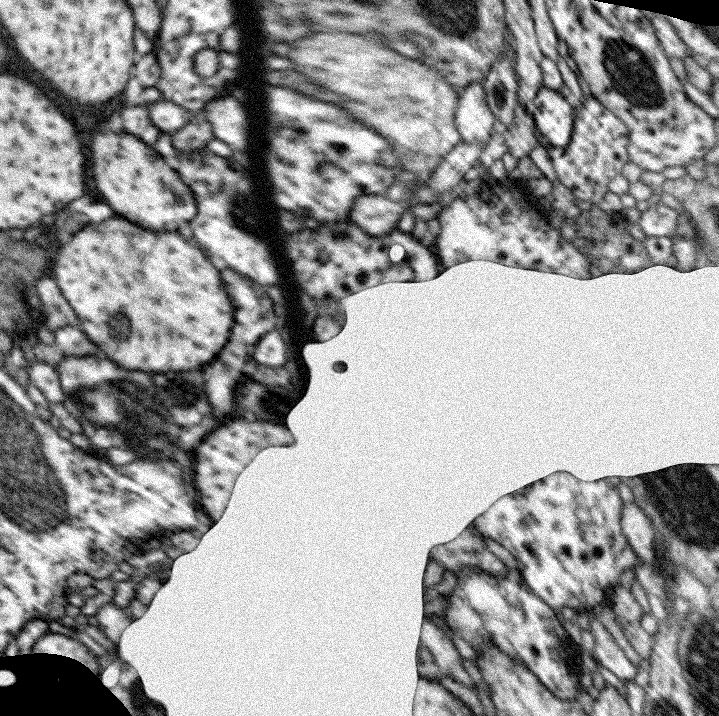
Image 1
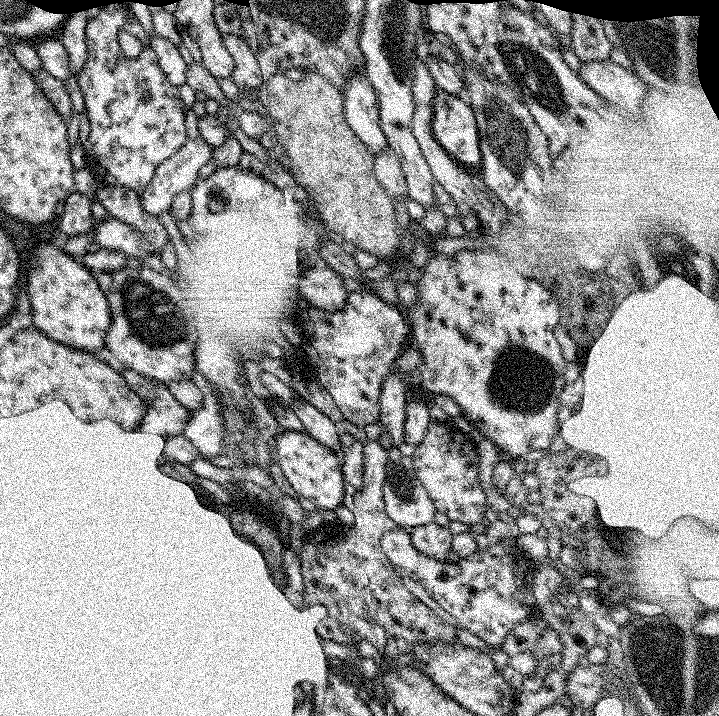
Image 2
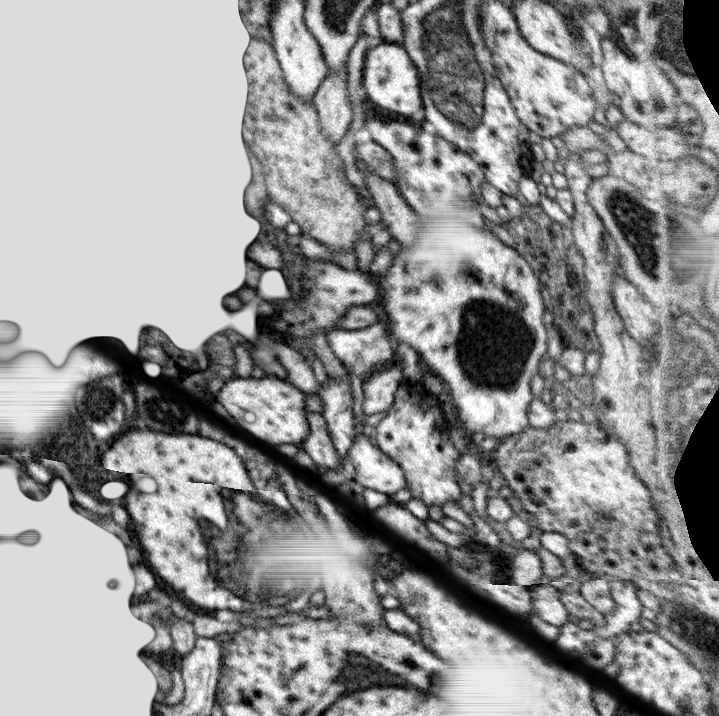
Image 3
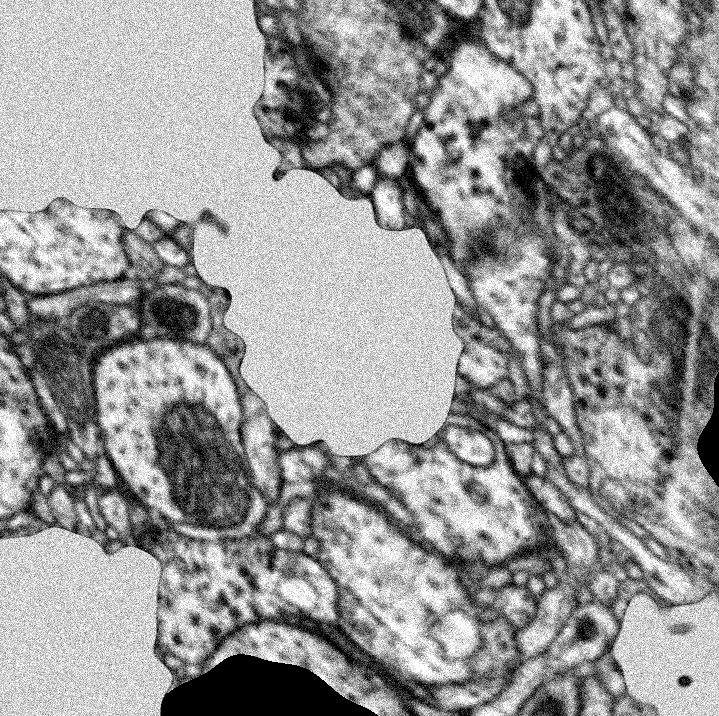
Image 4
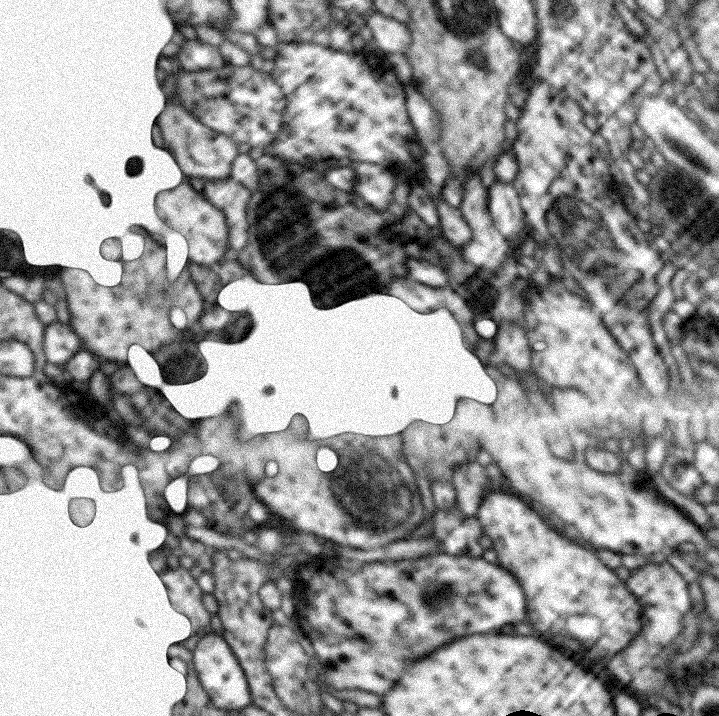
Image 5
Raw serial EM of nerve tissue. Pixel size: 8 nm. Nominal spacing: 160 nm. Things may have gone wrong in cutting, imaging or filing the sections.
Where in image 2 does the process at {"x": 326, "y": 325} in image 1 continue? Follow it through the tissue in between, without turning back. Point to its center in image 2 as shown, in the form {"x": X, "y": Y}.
{"x": 317, "y": 426}

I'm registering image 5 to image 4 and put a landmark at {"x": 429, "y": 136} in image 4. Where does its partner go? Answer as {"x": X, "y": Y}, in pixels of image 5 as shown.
{"x": 520, "y": 159}

